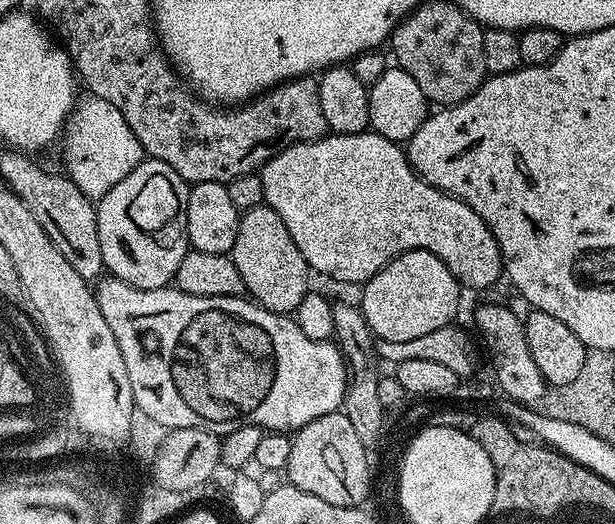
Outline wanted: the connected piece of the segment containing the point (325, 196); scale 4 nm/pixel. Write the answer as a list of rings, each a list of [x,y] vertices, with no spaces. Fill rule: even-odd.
[[[365,130],[358,134],[342,134],[341,132],[329,134],[322,137],[321,140],[291,144],[290,147],[282,149],[264,163],[259,175],[262,178],[264,203],[269,204],[276,211],[278,218],[282,218],[282,222],[286,222],[286,230],[290,230],[290,238],[294,238],[298,250],[302,250],[302,258],[306,258],[308,267],[313,273],[321,272],[322,275],[329,276],[332,280],[341,280],[344,284],[360,286],[371,276],[378,274],[378,270],[385,268],[389,260],[393,260],[400,253],[426,250],[430,254],[437,256],[448,267],[450,274],[454,274],[454,278],[459,280],[465,289],[488,288],[496,279],[501,279],[502,261],[500,258],[500,247],[494,238],[494,234],[486,226],[486,222],[482,222],[482,218],[478,218],[478,214],[474,214],[474,210],[470,206],[466,206],[464,200],[459,200],[456,196],[448,196],[434,186],[427,184],[413,170],[412,164],[408,160],[407,151],[397,141],[380,136],[371,130]]]

